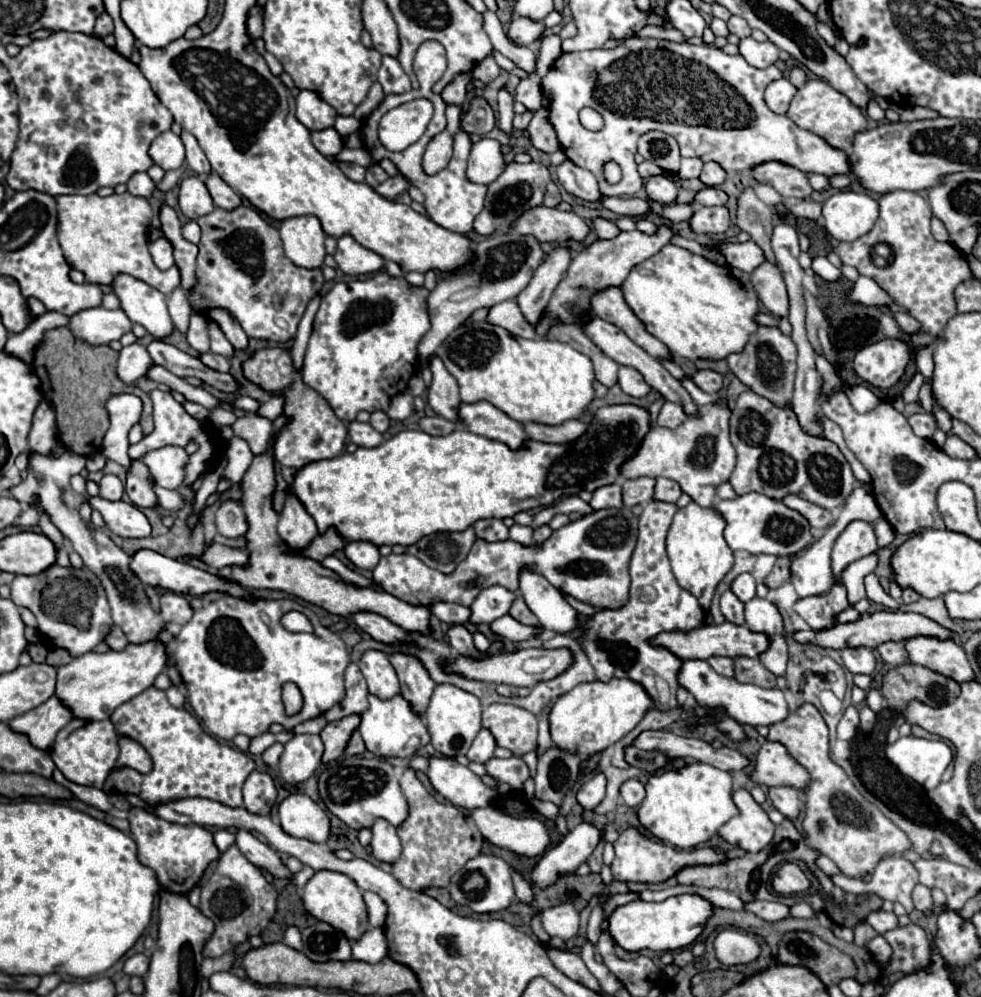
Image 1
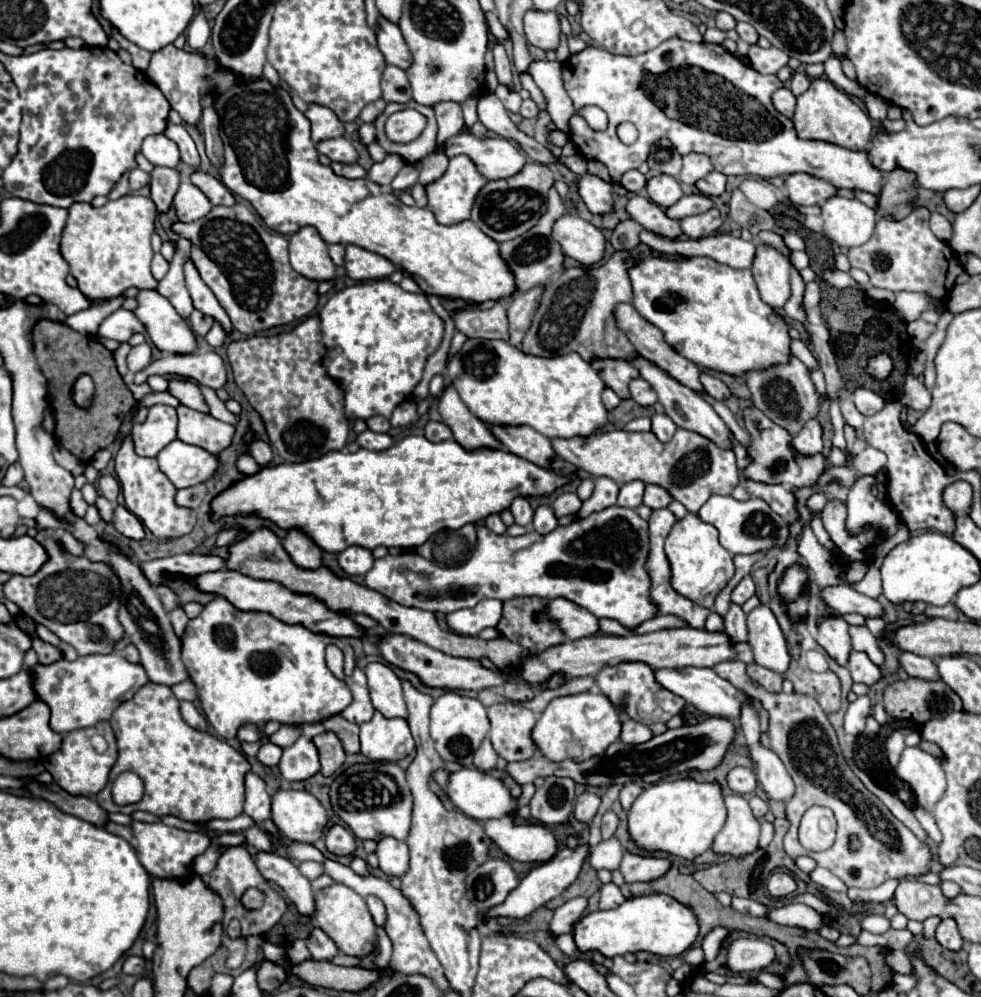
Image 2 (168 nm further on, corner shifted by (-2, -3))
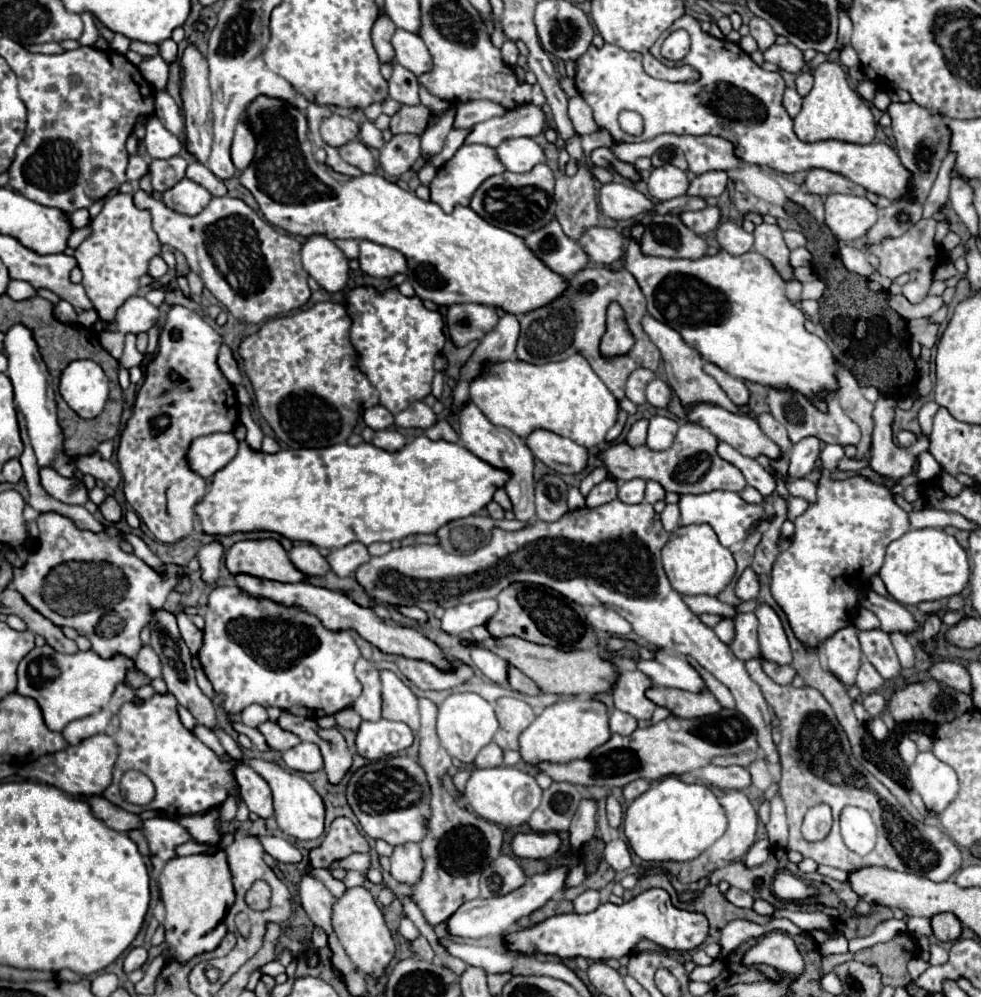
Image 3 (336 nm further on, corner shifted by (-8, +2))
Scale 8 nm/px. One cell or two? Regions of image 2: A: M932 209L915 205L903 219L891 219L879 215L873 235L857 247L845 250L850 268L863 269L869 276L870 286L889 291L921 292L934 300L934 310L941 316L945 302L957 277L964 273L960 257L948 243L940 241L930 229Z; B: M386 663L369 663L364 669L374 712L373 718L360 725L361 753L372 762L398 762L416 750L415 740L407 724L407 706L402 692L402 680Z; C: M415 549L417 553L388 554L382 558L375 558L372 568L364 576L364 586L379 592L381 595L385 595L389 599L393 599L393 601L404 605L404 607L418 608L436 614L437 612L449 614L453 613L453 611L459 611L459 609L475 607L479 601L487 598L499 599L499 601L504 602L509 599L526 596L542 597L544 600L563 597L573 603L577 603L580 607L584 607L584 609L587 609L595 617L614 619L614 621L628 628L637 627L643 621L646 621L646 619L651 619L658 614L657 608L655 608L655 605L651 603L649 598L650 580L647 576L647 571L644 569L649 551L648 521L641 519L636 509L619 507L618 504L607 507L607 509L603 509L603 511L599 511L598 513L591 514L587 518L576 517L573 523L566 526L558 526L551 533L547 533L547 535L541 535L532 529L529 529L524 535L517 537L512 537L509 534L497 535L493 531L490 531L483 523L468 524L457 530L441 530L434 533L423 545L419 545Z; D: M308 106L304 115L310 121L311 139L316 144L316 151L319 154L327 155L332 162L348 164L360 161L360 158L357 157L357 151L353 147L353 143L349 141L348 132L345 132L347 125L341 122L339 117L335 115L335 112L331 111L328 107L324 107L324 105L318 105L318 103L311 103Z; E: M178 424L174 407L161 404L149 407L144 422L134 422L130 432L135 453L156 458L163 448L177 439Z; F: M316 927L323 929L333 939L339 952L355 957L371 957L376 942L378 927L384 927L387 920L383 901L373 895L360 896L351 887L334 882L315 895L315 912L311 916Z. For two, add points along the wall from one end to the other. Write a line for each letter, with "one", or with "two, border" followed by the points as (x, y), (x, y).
A: one
B: two, border (376, 710), (384, 716), (400, 716), (405, 718)
C: two, border (476, 524), (474, 549), (470, 556), (460, 565), (452, 567), (441, 566), (416, 553)
D: two, border (346, 136), (325, 138), (315, 143)
E: one
F: two, border (364, 896), (364, 903), (370, 912), (372, 921), (377, 927)

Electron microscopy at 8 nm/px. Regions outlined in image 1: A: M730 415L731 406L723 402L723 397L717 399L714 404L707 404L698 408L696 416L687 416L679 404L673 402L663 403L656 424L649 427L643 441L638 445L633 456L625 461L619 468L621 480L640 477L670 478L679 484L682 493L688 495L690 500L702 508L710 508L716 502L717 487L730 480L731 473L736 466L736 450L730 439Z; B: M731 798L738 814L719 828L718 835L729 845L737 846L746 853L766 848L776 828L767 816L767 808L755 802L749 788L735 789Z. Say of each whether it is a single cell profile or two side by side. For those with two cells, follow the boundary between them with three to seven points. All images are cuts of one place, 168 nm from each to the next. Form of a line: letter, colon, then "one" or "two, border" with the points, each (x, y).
A: two, border (688, 417), (672, 428), (656, 423)
B: one

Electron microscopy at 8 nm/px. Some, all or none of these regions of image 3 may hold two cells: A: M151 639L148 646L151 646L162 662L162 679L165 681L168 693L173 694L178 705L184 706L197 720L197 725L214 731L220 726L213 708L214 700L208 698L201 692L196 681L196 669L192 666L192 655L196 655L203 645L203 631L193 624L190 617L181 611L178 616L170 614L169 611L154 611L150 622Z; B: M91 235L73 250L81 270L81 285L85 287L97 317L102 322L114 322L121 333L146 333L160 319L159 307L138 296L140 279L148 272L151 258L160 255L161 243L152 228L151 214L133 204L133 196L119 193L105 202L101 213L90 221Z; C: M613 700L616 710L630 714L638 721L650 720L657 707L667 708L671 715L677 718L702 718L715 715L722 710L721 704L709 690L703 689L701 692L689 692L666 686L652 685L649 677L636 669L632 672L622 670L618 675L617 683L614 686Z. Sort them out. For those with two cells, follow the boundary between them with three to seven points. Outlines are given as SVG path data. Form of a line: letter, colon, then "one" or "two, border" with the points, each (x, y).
A: two, border (176, 616), (175, 619), (180, 637), (192, 654)
B: two, border (137, 295), (129, 297), (116, 310), (114, 321)
C: two, border (651, 684), (644, 691), (644, 695), (657, 706)

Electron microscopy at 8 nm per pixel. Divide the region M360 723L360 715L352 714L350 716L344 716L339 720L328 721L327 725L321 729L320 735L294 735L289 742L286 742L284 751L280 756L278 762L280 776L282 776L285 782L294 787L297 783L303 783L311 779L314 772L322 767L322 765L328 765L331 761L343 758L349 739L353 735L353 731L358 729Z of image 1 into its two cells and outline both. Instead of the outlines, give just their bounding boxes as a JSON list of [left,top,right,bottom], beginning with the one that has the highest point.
[[320,714,360,765],[278,734,324,787]]

